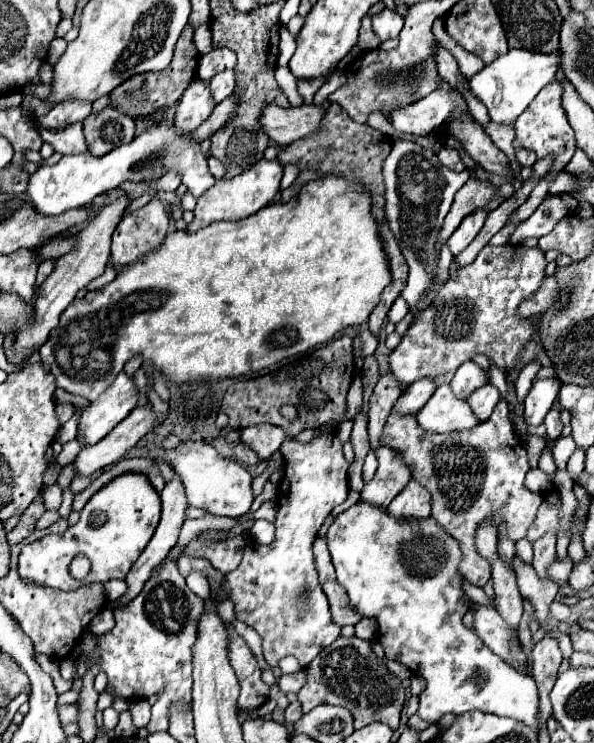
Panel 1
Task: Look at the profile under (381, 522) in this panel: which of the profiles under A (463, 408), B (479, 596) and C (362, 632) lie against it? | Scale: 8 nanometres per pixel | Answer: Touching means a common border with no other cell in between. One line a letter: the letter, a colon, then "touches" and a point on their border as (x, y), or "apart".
A: apart
B: touches (464, 591)
C: touches (376, 623)

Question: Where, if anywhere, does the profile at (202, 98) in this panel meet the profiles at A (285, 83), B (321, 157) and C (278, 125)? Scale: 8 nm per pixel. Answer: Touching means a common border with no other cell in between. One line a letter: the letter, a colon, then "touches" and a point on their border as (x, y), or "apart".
A: apart
B: apart
C: apart

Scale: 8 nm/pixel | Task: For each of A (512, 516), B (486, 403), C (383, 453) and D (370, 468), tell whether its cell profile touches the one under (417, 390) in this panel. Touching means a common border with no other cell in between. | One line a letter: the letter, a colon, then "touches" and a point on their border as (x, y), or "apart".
A: touches (405, 413)
B: apart
C: apart
D: apart

